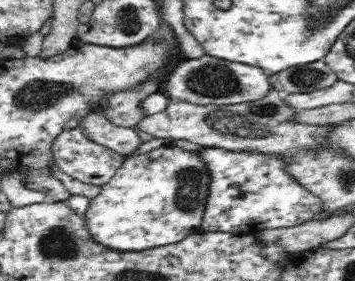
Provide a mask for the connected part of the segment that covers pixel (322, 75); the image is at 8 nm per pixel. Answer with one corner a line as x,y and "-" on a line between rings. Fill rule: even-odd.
323,60
303,66
287,68
278,73
269,73
273,89
284,93
308,93
333,86
337,75

